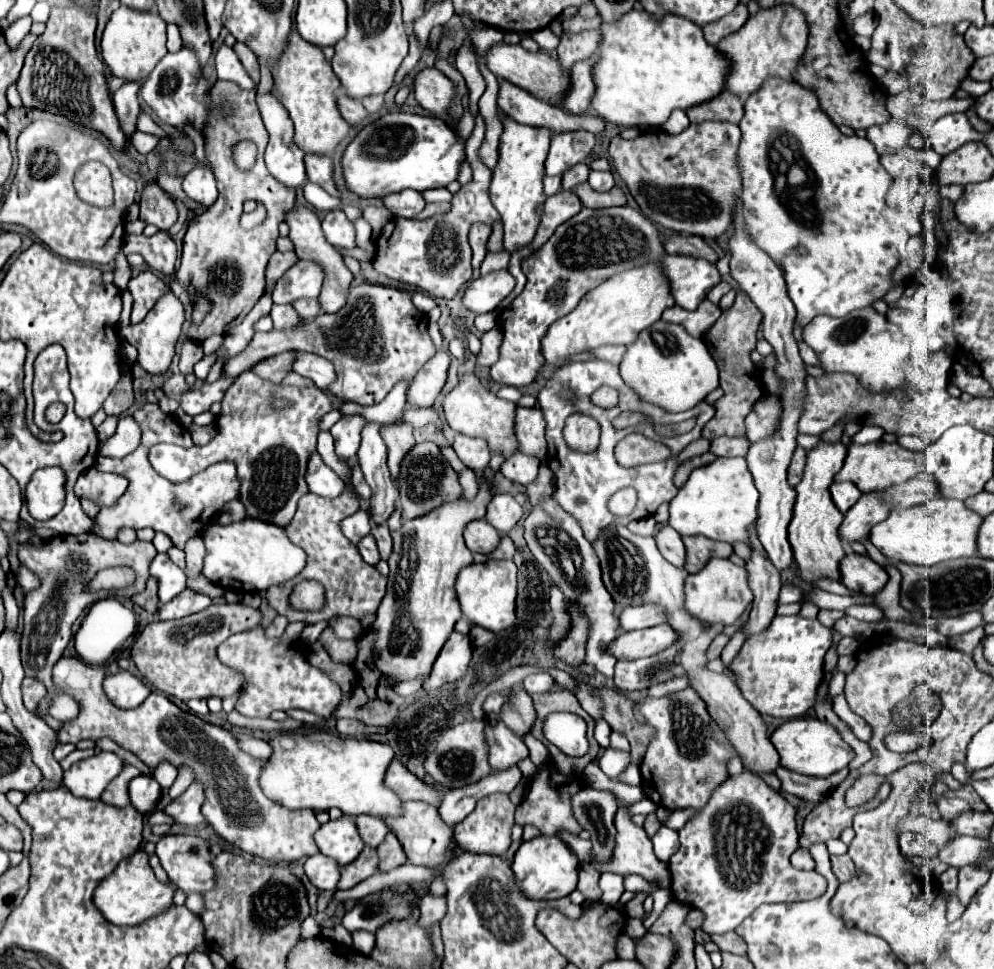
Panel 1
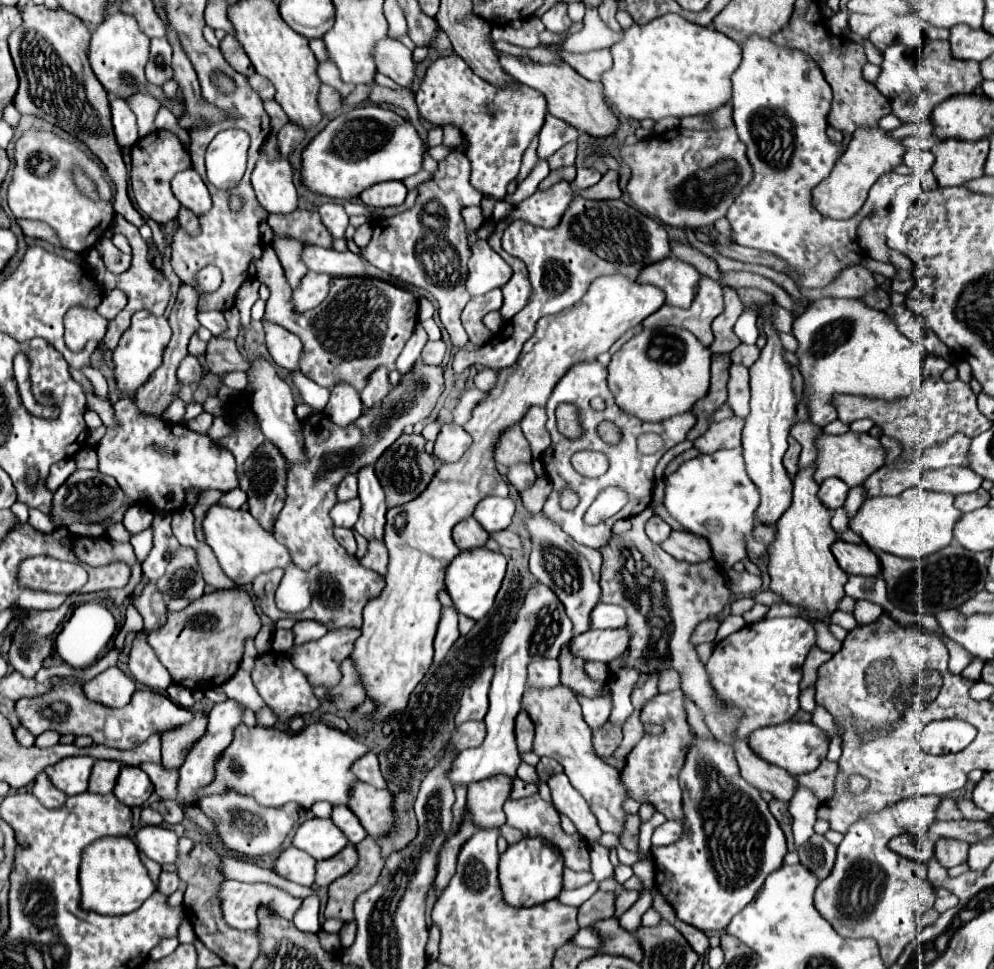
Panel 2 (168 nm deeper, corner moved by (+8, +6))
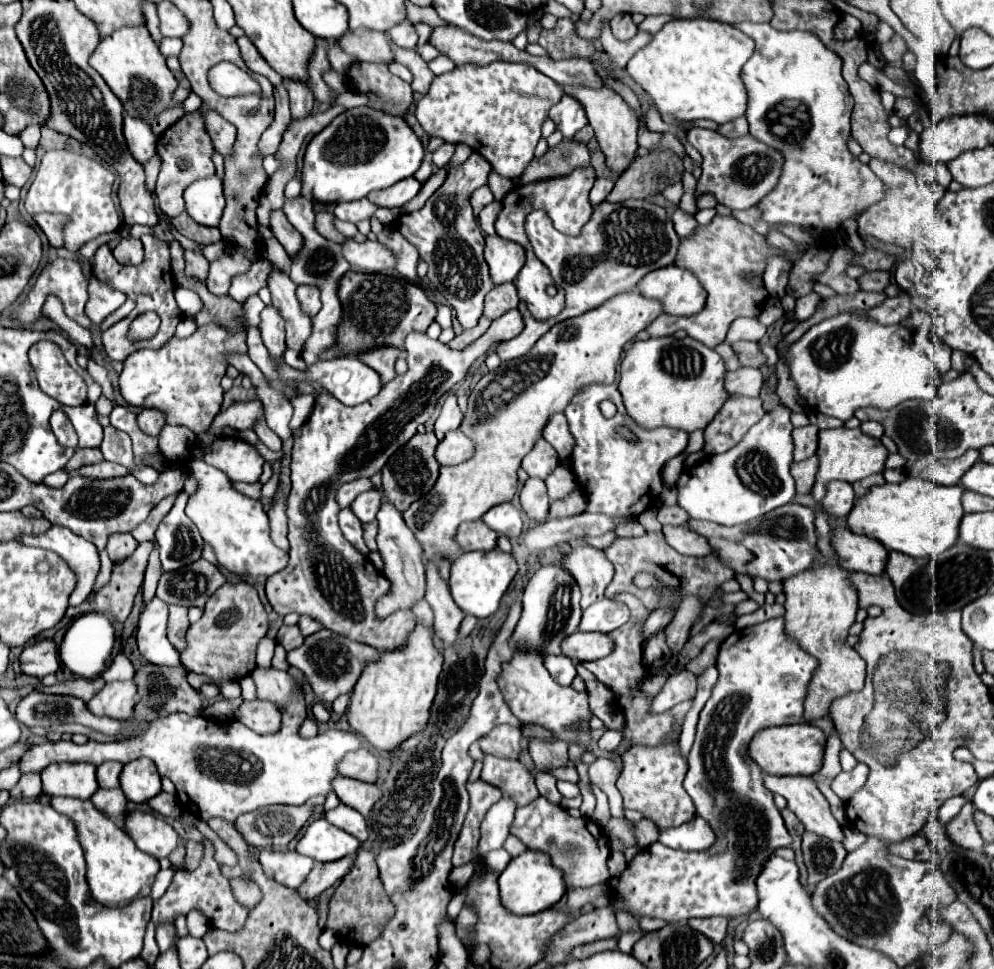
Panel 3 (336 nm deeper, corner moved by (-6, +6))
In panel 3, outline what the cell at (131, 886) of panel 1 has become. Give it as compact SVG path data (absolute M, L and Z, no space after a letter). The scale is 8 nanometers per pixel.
M49 796L51 806L75 820L79 842L85 852L87 862L87 884L91 888L91 896L103 906L127 906L137 898L147 898L151 894L153 882L159 868L159 862L153 856L147 856L137 848L131 836L113 824L107 816L103 816L91 800L77 800L77 798L61 798Z

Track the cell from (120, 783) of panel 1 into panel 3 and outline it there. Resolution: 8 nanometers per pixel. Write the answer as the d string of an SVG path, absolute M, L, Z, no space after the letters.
M103 762L97 766L97 782L101 788L119 788L119 776L121 776L123 764L119 762Z

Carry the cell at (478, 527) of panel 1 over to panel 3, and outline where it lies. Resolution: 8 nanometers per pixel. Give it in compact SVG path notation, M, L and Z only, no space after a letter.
M483 520L477 522L463 522L457 530L455 540L459 546L469 552L469 550L491 550L497 546L497 532L487 528Z

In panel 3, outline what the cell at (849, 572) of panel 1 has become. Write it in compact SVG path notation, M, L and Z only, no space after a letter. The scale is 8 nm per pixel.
M835 528L831 544L835 546L845 570L865 572L865 574L885 572L889 552L877 540L853 534L847 528Z

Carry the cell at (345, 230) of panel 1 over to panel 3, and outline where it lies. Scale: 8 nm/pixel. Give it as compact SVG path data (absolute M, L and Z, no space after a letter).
M367 198L363 200L355 200L355 202L343 202L343 204L337 204L333 214L339 218L339 220L347 220L347 222L361 222L365 218L371 218L373 212L377 210L375 204L371 204Z

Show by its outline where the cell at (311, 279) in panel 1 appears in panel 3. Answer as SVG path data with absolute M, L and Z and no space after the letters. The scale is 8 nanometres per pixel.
M347 240L343 244L343 258L351 264L355 272L385 272L395 266L393 254L379 242L355 242Z

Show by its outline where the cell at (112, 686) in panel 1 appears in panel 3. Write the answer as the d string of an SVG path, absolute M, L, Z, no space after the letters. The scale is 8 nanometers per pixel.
M133 680L107 682L101 692L97 692L89 702L89 710L97 716L111 716L117 720L127 720L133 716L137 704L137 688Z

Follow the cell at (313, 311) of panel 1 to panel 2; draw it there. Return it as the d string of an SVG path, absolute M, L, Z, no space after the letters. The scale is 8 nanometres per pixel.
M277 238L271 246L279 256L279 262L285 270L287 282L291 284L291 288L297 288L297 282L301 280L301 276L307 274L307 266L301 260L303 244L293 238Z

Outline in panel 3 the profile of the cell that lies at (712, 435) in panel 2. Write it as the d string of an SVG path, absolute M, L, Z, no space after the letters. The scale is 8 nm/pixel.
M731 396L713 422L705 428L705 454L721 454L731 450L745 432L765 416L761 398Z

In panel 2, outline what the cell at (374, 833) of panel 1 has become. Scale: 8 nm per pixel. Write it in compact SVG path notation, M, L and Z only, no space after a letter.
M333 806L333 812L331 812L329 818L333 820L333 824L335 824L337 828L341 828L341 832L345 832L345 836L347 836L349 842L353 842L353 844L361 842L361 840L367 836L367 832L361 828L357 816L355 816L347 806Z

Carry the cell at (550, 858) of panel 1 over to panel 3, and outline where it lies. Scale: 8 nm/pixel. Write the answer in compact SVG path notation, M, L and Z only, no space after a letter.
M525 850L521 856L511 858L507 868L499 876L499 896L507 910L517 914L533 914L551 908L561 900L561 896L567 892L563 872L559 868L553 868L551 858L547 858L543 852L531 852Z

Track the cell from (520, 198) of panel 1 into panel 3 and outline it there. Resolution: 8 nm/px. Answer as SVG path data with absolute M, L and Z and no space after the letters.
M461 64L447 74L435 76L429 92L415 104L415 116L429 136L471 146L499 176L515 180L533 160L541 126L561 96L559 84L527 64Z

